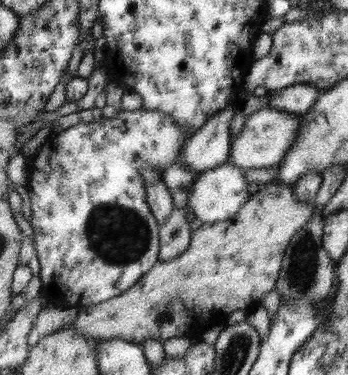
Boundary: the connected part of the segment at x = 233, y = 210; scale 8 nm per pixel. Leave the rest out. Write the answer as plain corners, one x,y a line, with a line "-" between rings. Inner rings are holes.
227,162
196,175
189,186
189,194
187,195
189,217
203,224
224,222
226,219
233,218
251,197
244,172
244,169

